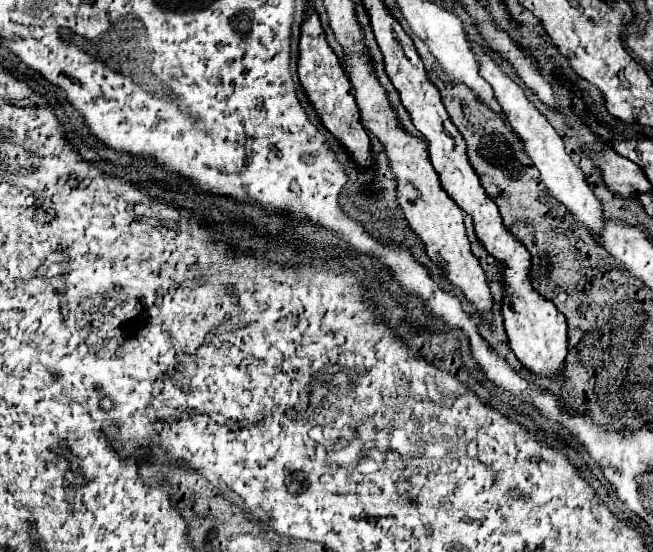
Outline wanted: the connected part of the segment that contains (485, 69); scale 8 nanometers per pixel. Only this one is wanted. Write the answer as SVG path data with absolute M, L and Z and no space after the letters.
M472 42L472 50L476 52L476 58L480 60L480 70L482 70L482 76L492 84L494 88L494 94L500 102L500 106L504 108L504 114L508 116L508 122L510 126L514 128L514 132L524 140L524 150L526 154L530 156L532 164L540 170L540 176L542 176L542 182L546 184L548 192L566 206L566 210L580 222L586 226L588 232L592 232L596 238L600 238L600 232L604 230L608 218L604 218L602 214L602 204L600 200L594 196L592 188L588 186L586 182L586 176L584 172L570 160L570 156L566 154L564 150L564 142L562 138L558 136L558 132L550 126L550 122L536 110L536 106L526 98L526 94L522 92L522 88L512 82L498 66L496 62L480 48Z

